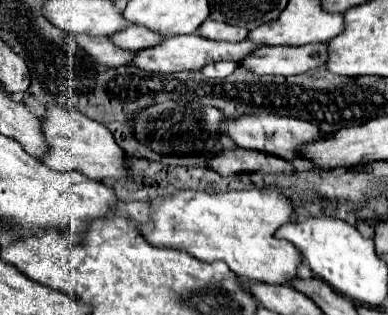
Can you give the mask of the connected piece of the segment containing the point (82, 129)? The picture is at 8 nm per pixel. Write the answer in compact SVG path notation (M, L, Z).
M55 105L55 107L47 109L43 131L45 131L45 139L49 143L49 151L43 157L43 161L49 169L79 171L79 173L83 173L91 179L99 179L99 181L103 181L103 179L119 181L119 179L127 177L125 151L115 143L111 131L105 125L101 125L81 113Z

